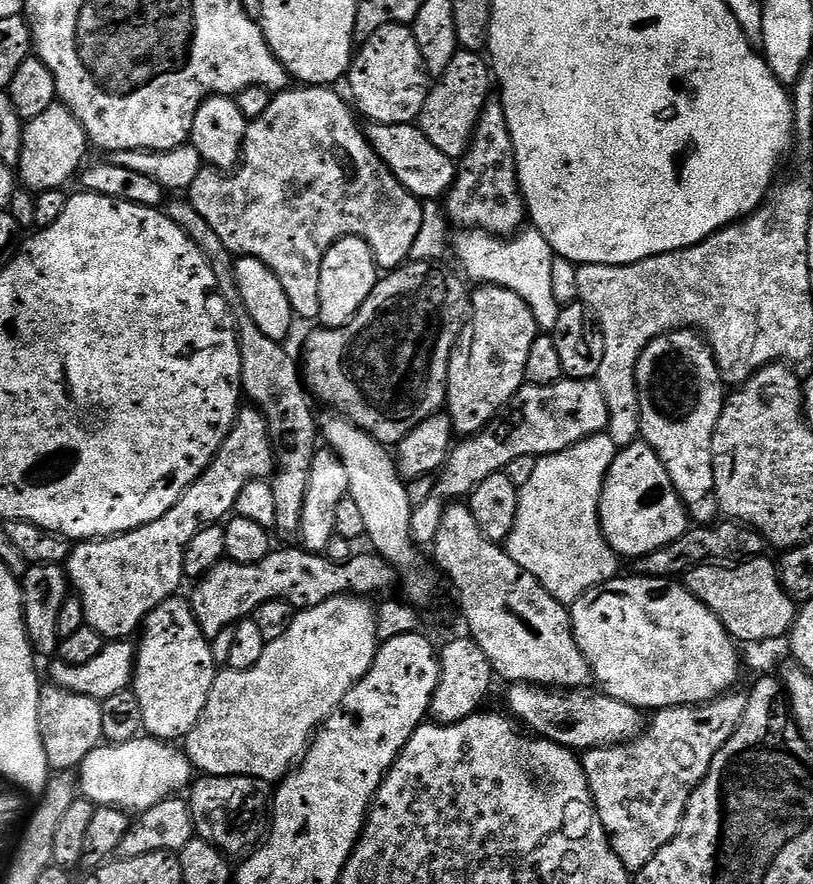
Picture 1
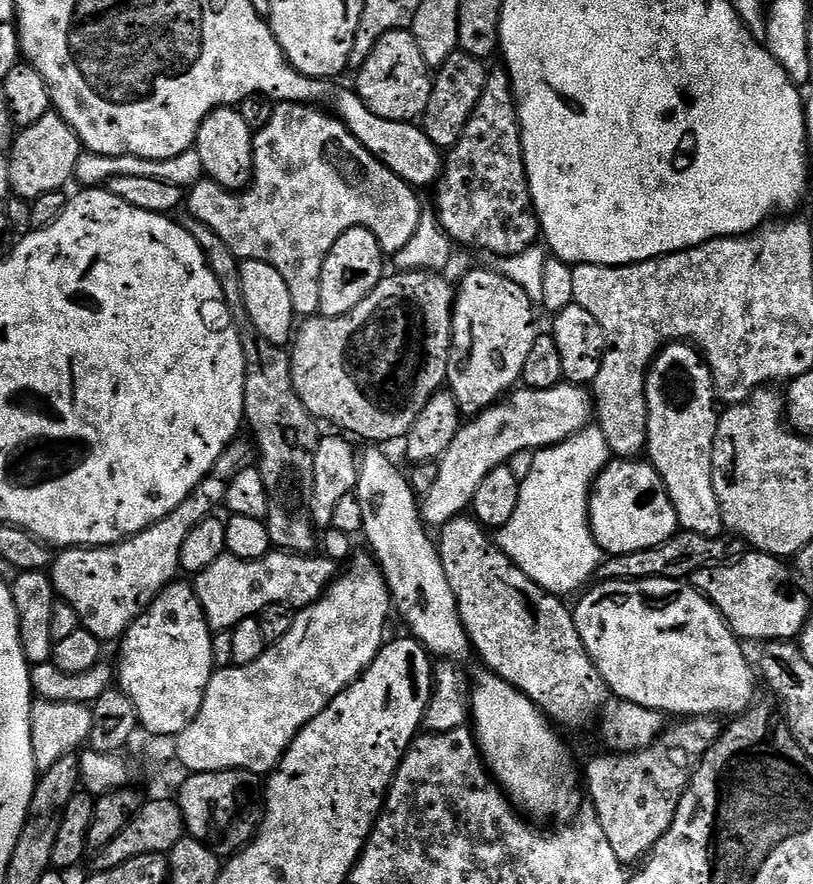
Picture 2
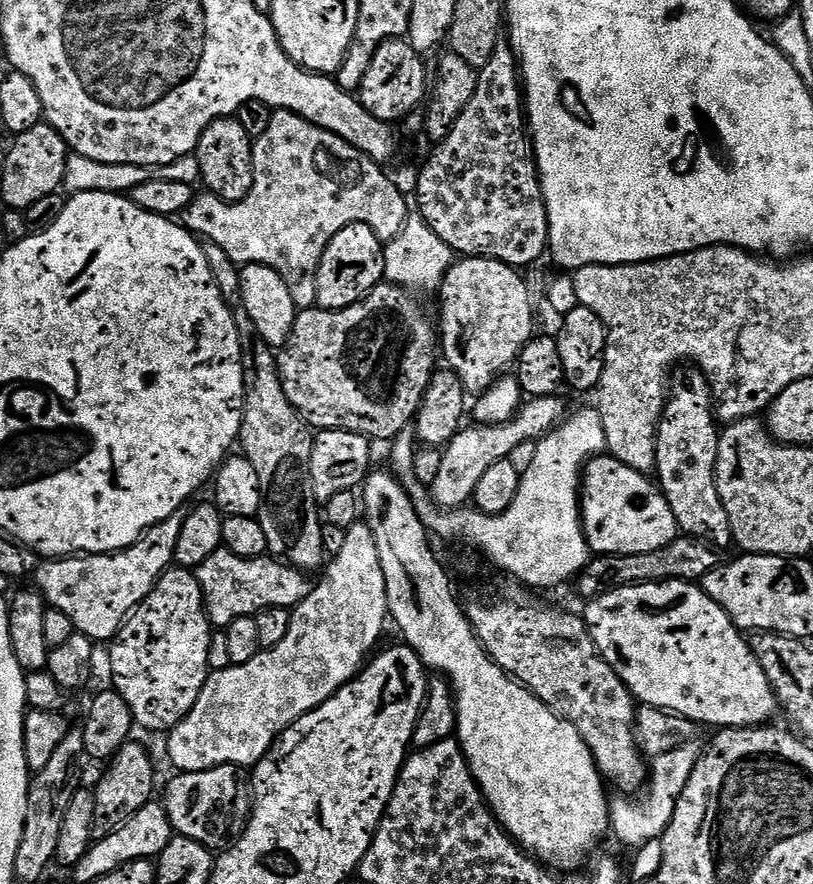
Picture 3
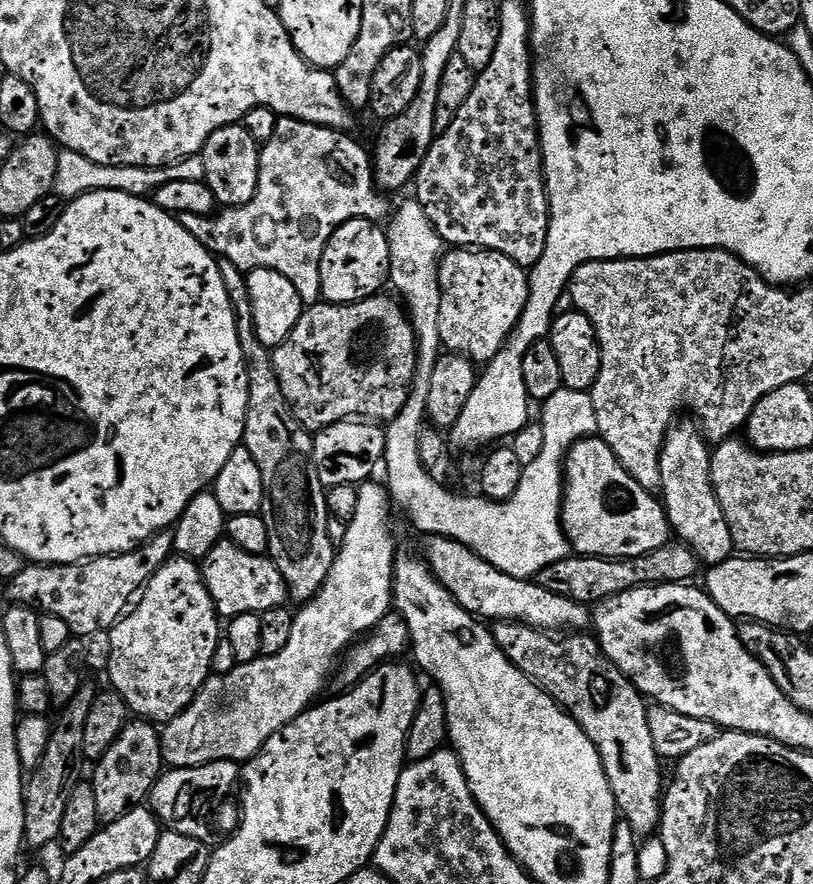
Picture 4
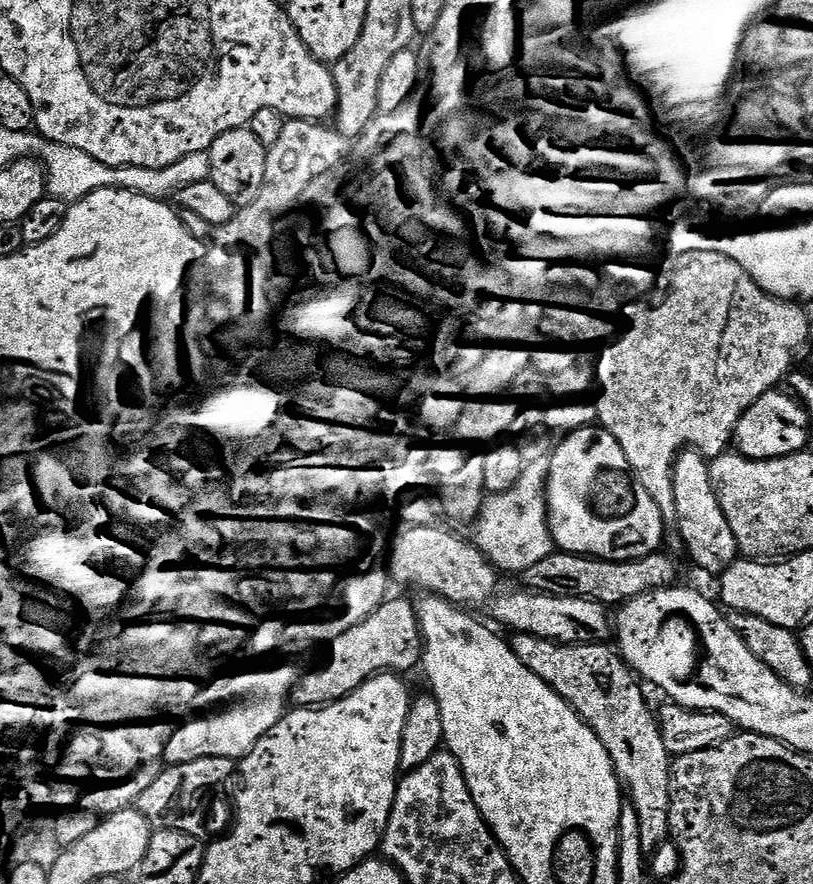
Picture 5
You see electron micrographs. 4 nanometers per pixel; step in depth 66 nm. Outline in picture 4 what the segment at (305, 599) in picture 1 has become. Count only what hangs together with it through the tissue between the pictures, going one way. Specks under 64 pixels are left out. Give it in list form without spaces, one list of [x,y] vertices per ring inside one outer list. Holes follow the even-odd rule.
[[[227,538],[220,540],[206,554],[202,562],[204,585],[210,594],[216,615],[220,618],[231,618],[283,608],[289,603],[288,583],[282,578],[278,566],[268,556],[246,554],[246,550],[238,550],[234,542]]]

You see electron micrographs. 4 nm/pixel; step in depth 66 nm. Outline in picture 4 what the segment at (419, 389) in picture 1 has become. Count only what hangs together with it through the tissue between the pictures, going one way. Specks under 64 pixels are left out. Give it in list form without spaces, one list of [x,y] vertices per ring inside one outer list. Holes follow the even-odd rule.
[[[377,294],[357,304],[321,302],[305,307],[298,326],[290,330],[290,338],[274,349],[276,377],[297,417],[324,416],[328,412],[327,423],[339,424],[349,418],[393,418],[406,406],[416,373],[416,332],[401,301],[384,295]],[[327,388],[328,400],[323,396]]]

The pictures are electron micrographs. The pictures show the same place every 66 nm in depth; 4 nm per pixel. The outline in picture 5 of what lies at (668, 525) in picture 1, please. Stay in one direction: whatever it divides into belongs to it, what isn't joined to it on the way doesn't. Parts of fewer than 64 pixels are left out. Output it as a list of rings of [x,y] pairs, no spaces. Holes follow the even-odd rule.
[[[599,426],[579,428],[576,433],[565,435],[561,440],[564,441],[562,441],[561,444],[559,441],[558,450],[553,451],[550,456],[550,483],[547,491],[550,501],[550,527],[553,541],[558,542],[561,549],[570,551],[576,556],[595,556],[597,558],[607,558],[610,560],[631,560],[633,558],[648,556],[652,552],[657,551],[657,549],[663,545],[660,543],[664,540],[666,525],[662,514],[654,506],[654,502],[649,500],[646,490],[642,490],[642,486],[636,481],[636,477],[633,476],[630,462],[624,460],[622,446],[618,446],[615,438],[610,436],[606,429]]]

